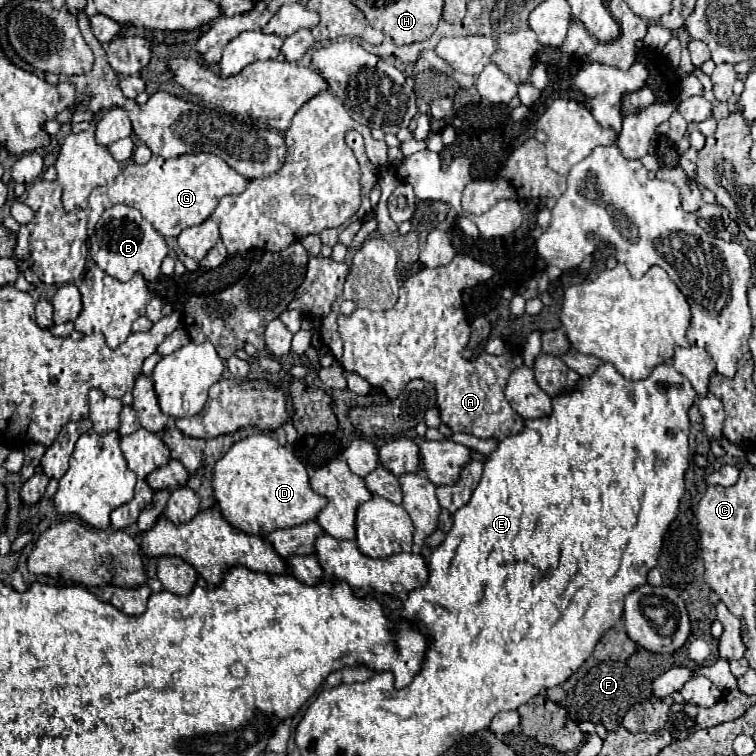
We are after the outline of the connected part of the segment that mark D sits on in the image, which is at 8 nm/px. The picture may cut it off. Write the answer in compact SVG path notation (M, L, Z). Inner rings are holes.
M269 434L247 436L229 448L213 468L213 494L229 524L257 536L315 520L327 504L311 490L305 466Z

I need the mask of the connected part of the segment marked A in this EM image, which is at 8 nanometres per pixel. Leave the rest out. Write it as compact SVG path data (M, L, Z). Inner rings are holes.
M457 254L451 260L451 264L439 268L423 268L417 274L413 274L409 280L405 280L405 284L401 286L401 296L391 310L371 312L367 308L355 308L355 312L349 316L341 314L337 318L339 336L345 344L341 366L345 370L357 372L365 380L369 380L371 386L385 391L390 400L397 398L413 378L421 378L433 384L437 392L437 408L441 412L441 420L453 432L465 432L477 438L493 438L493 440L503 440L515 432L521 432L523 418L505 400L507 376L523 364L521 354L517 352L507 352L501 356L481 354L473 362L465 360L461 354L469 340L469 324L465 320L465 312L461 306L463 304L461 290L487 281L491 276L493 276L492 266L481 264L469 256Z

